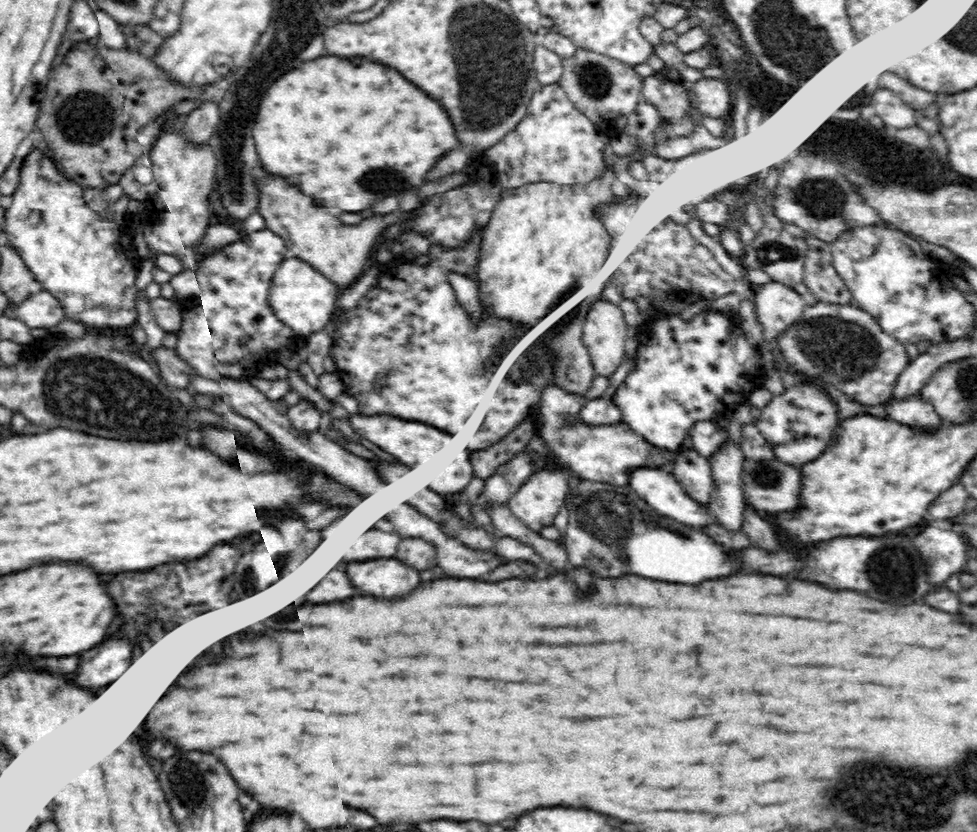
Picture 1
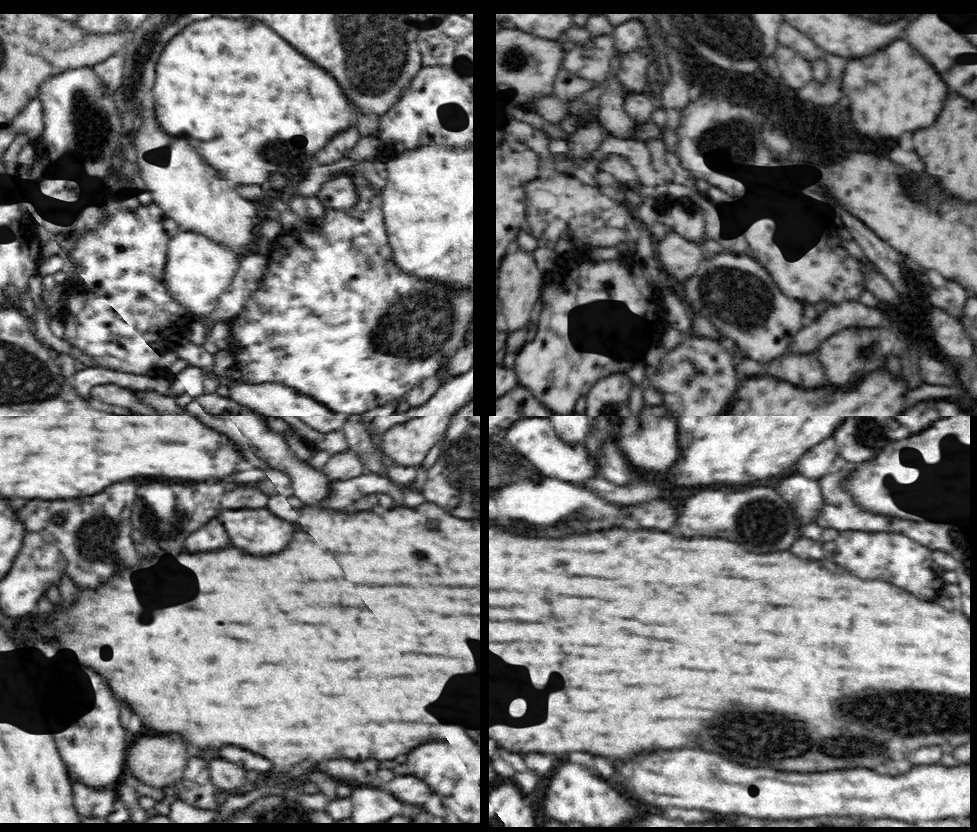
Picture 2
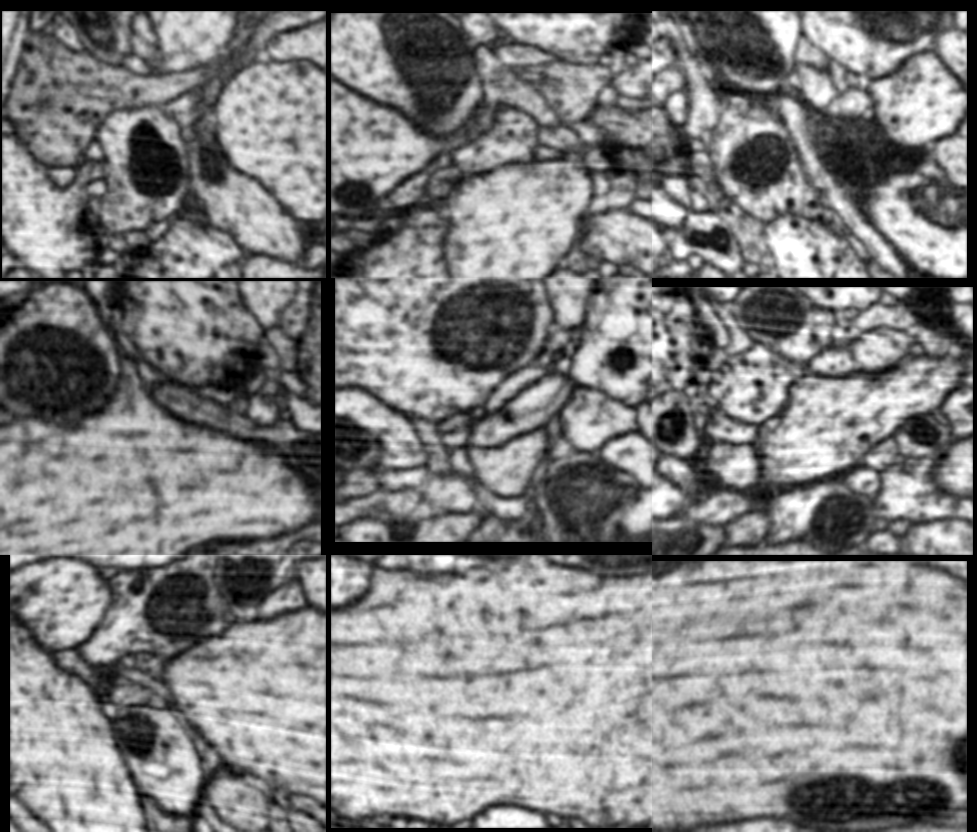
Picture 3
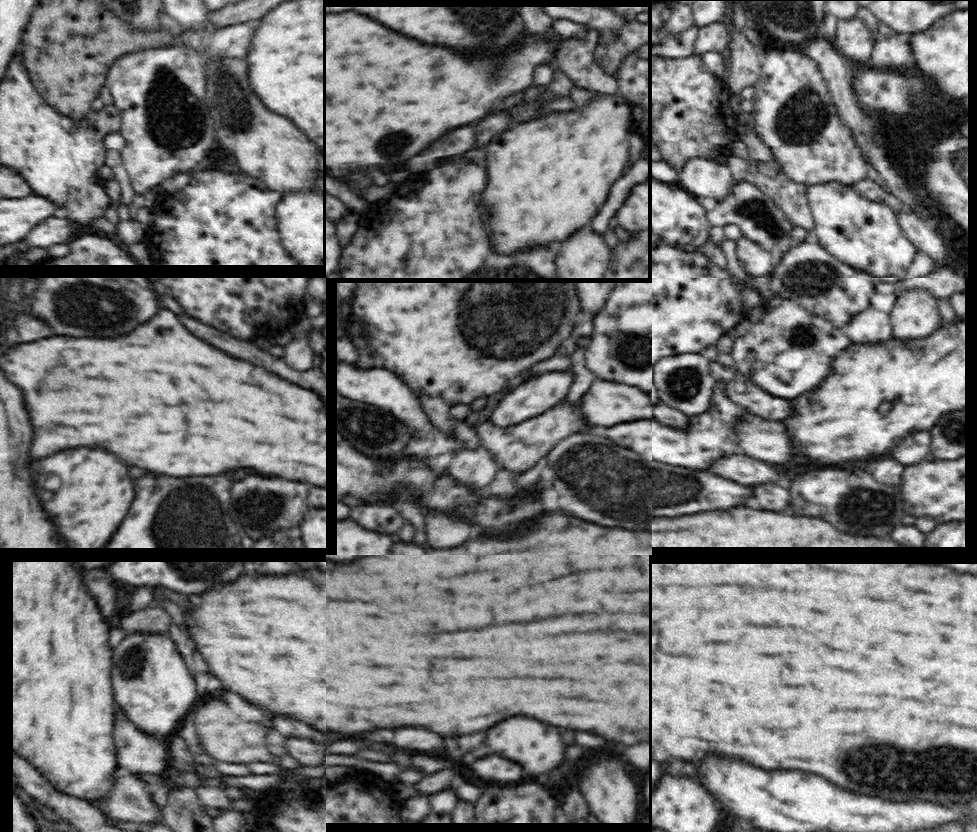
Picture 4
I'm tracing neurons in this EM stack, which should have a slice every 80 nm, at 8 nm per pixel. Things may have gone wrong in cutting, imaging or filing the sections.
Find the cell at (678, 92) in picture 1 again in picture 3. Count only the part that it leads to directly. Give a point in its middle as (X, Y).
(637, 83)

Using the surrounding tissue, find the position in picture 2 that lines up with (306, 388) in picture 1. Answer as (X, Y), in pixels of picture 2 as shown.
(192, 366)

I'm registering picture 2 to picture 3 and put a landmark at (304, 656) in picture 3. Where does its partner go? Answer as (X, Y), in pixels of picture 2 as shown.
(220, 597)

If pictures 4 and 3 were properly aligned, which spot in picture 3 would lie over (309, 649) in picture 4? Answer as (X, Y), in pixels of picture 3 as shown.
(303, 705)

